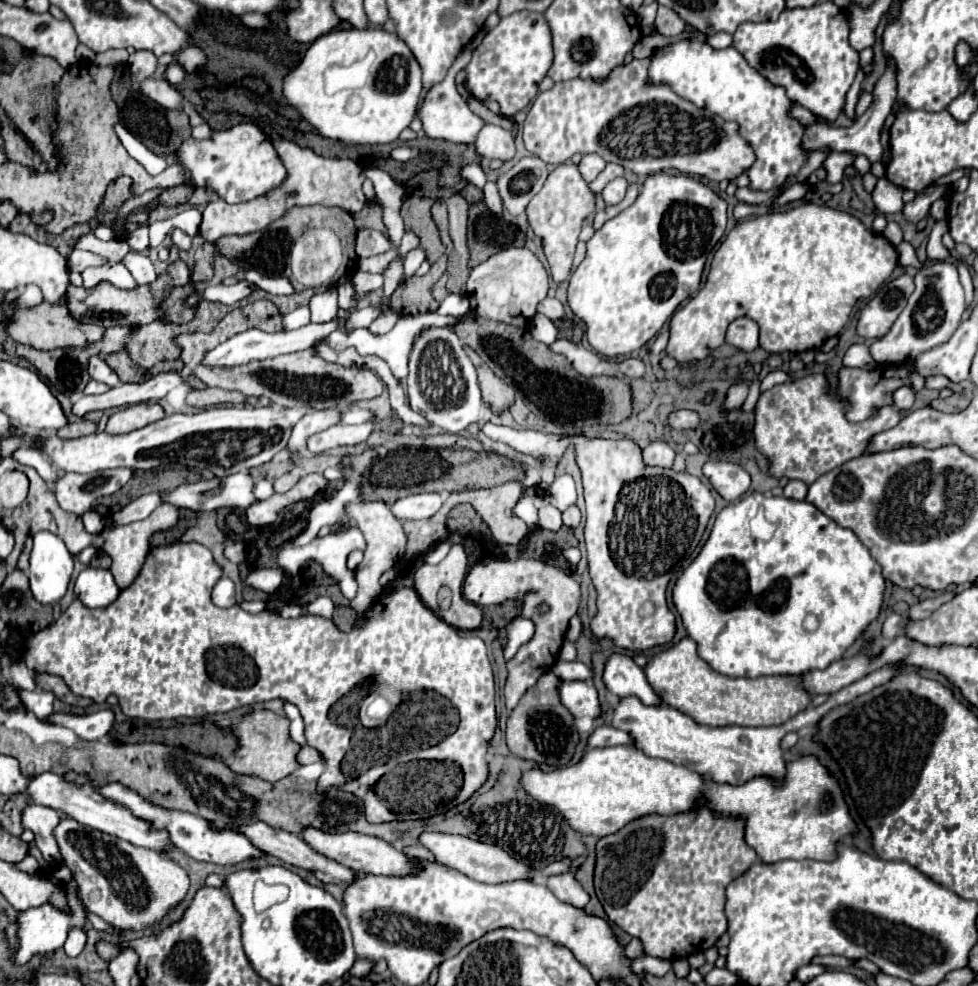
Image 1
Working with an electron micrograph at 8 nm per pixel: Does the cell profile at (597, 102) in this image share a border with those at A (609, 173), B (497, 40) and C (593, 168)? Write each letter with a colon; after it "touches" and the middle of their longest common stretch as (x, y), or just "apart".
A: touches (619, 165)
B: touches (533, 100)
C: touches (598, 154)

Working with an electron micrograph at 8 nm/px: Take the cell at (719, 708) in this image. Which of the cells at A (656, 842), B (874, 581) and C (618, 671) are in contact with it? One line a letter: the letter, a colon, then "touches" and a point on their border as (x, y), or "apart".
A: apart
B: touches (737, 676)
C: touches (651, 686)

